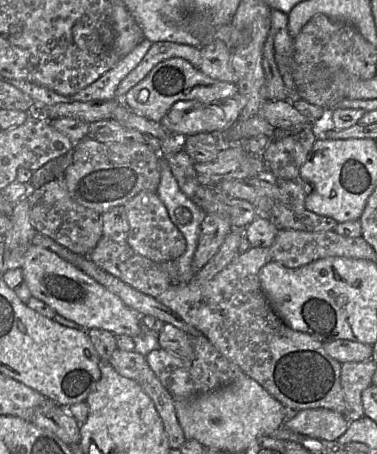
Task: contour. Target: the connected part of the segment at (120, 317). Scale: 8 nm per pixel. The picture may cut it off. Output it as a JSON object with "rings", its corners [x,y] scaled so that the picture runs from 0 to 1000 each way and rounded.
{"rings":[[[85,537],[64,564],[56,597],[85,654],[114,663],[172,703],[231,725],[292,729],[305,740],[355,744],[377,733],[371,709],[382,694],[334,674],[308,648],[135,551]]]}

